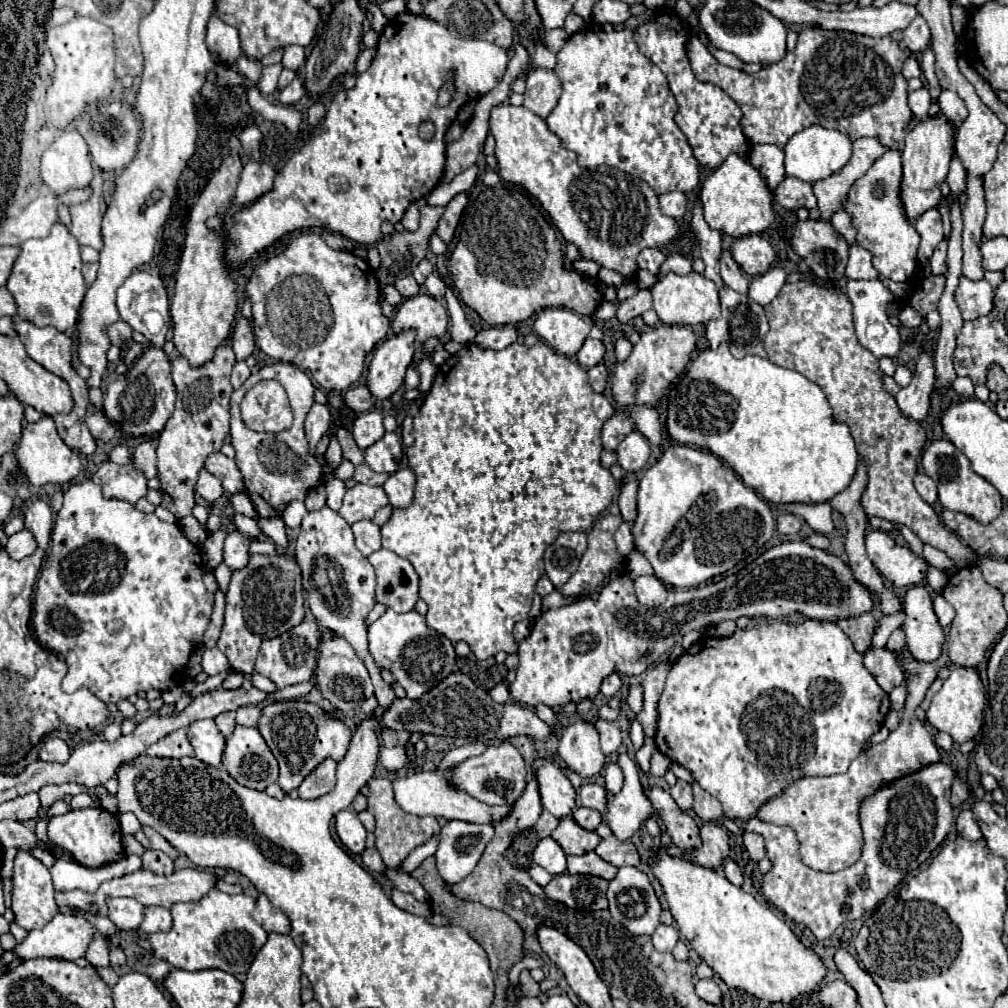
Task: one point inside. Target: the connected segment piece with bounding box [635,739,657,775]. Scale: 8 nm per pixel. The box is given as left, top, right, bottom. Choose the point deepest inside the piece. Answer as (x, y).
(644, 754)

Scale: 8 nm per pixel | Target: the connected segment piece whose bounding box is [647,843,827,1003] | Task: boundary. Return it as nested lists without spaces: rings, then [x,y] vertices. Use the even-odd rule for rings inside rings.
[[[665,845],[653,847],[653,855],[647,859],[655,879],[661,883],[669,911],[689,945],[697,951],[697,955],[729,985],[735,989],[743,989],[759,999],[773,1003],[795,1003],[799,997],[813,993],[827,969],[821,959],[809,951],[767,905],[761,905],[751,893],[745,893],[741,887],[729,883],[721,871],[713,871],[701,865],[695,865],[687,857],[673,857],[667,853]]]

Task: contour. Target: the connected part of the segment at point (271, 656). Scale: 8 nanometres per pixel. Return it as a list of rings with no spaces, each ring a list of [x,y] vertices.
[[[305,619],[301,625],[293,627],[291,631],[269,639],[261,645],[257,663],[255,663],[255,671],[269,677],[277,687],[287,687],[287,685],[297,685],[297,683],[305,683],[311,681],[315,675],[315,667],[317,667],[317,647],[321,643],[321,635],[323,631],[319,629],[319,625],[315,621]]]

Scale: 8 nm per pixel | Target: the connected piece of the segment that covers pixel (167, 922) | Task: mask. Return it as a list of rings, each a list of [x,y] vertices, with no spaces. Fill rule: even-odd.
[[[149,905],[145,907],[145,919],[139,925],[139,931],[143,933],[155,933],[155,931],[169,931],[171,929],[171,913],[165,907]]]

